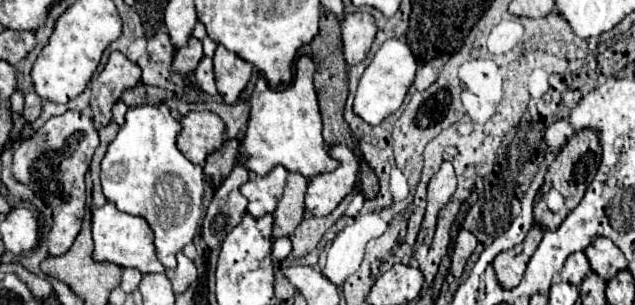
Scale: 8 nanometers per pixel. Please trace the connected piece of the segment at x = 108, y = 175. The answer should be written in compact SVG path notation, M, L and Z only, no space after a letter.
M141 105L133 107L125 115L125 125L119 129L115 139L109 143L109 149L101 161L101 185L107 201L113 201L119 211L129 215L143 217L155 235L155 251L159 261L173 269L175 255L193 241L197 227L203 219L203 167L185 159L177 149L175 137L181 129L181 123L171 115L167 105Z

